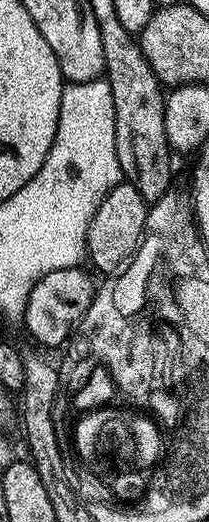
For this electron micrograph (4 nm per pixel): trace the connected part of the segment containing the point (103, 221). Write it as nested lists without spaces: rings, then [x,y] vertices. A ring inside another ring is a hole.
[[[121,182],[116,188],[109,190],[105,202],[101,202],[97,214],[93,216],[87,235],[87,256],[89,264],[91,260],[90,267],[96,273],[104,272],[104,277],[110,278],[126,270],[127,263],[134,258],[147,230],[148,211],[149,201],[141,198],[132,184]]]

